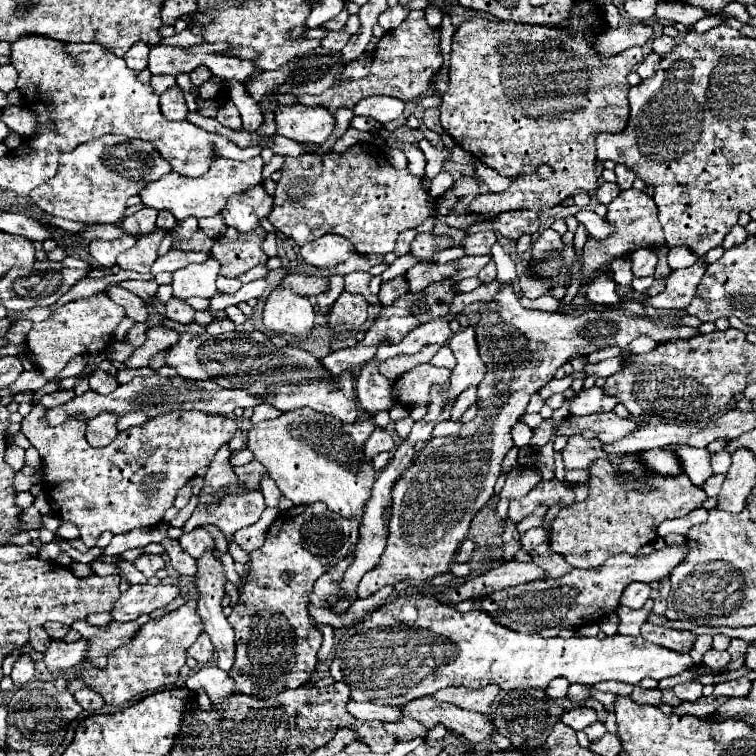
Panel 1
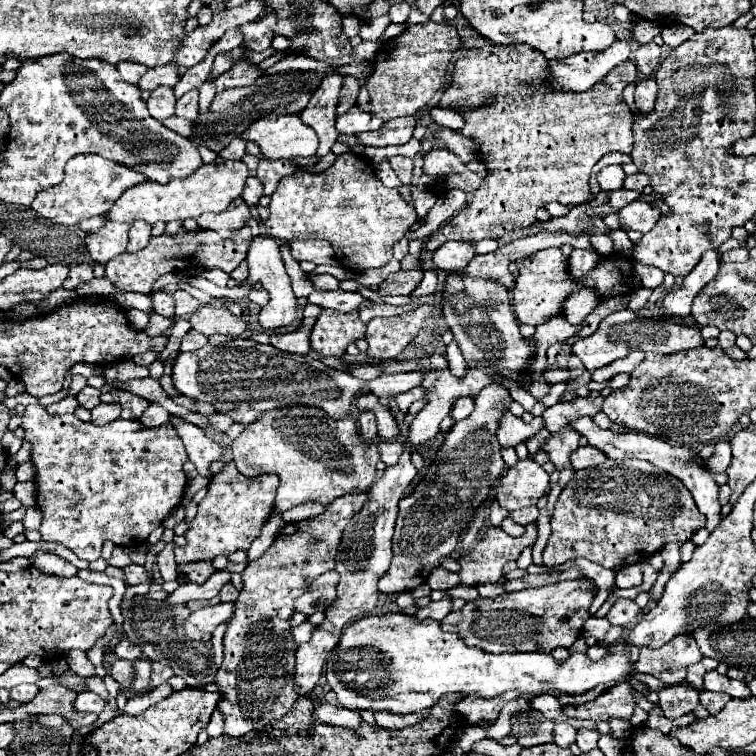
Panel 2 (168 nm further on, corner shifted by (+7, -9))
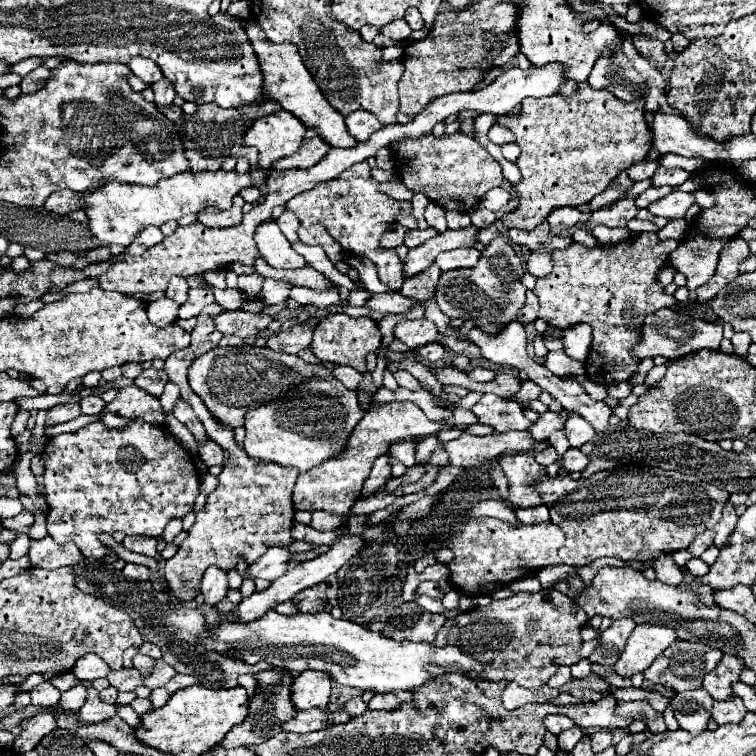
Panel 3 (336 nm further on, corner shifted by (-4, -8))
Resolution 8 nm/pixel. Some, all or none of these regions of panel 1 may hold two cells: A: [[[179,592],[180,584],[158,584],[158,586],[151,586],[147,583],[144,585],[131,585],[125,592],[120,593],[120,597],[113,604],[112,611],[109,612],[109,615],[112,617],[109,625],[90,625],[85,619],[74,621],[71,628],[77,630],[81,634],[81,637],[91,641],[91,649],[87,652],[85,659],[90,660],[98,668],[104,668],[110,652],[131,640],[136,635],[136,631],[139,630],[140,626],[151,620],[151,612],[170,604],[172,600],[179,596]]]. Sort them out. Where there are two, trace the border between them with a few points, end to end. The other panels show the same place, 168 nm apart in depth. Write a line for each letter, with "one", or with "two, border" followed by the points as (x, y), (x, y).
A: two, border (149, 615), (144, 613), (134, 620), (112, 621)

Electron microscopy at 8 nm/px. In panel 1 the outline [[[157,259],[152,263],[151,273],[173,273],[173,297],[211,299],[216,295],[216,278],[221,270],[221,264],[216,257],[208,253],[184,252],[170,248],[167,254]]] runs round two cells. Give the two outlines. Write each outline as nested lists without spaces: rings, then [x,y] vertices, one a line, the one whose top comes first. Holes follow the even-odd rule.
[[[170,248],[170,251],[163,256],[159,256],[152,263],[151,273],[152,275],[159,274],[160,272],[174,273],[176,270],[180,270],[180,267],[188,266],[190,263],[202,263],[209,258],[209,254],[203,254],[201,252],[184,252],[182,250],[176,250]]]
[[[211,254],[202,263],[190,263],[188,266],[180,267],[180,270],[173,273],[171,282],[173,297],[213,298],[216,295],[216,278],[220,270],[220,262]]]

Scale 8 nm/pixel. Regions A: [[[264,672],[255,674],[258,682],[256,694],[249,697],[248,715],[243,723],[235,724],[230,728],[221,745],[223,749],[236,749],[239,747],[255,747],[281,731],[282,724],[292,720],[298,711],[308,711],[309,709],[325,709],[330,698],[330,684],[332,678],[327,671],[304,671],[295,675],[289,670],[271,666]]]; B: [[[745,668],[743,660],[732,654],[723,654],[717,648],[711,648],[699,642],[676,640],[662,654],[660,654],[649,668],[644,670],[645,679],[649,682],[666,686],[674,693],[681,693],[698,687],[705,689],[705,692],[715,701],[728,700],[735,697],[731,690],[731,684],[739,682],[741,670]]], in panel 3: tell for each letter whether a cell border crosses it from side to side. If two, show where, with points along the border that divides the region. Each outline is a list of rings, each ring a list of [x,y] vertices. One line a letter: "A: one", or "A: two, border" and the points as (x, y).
A: two, border (295, 675), (291, 683), (291, 701), (297, 711)
B: two, border (723, 654), (718, 662), (703, 676), (701, 686)

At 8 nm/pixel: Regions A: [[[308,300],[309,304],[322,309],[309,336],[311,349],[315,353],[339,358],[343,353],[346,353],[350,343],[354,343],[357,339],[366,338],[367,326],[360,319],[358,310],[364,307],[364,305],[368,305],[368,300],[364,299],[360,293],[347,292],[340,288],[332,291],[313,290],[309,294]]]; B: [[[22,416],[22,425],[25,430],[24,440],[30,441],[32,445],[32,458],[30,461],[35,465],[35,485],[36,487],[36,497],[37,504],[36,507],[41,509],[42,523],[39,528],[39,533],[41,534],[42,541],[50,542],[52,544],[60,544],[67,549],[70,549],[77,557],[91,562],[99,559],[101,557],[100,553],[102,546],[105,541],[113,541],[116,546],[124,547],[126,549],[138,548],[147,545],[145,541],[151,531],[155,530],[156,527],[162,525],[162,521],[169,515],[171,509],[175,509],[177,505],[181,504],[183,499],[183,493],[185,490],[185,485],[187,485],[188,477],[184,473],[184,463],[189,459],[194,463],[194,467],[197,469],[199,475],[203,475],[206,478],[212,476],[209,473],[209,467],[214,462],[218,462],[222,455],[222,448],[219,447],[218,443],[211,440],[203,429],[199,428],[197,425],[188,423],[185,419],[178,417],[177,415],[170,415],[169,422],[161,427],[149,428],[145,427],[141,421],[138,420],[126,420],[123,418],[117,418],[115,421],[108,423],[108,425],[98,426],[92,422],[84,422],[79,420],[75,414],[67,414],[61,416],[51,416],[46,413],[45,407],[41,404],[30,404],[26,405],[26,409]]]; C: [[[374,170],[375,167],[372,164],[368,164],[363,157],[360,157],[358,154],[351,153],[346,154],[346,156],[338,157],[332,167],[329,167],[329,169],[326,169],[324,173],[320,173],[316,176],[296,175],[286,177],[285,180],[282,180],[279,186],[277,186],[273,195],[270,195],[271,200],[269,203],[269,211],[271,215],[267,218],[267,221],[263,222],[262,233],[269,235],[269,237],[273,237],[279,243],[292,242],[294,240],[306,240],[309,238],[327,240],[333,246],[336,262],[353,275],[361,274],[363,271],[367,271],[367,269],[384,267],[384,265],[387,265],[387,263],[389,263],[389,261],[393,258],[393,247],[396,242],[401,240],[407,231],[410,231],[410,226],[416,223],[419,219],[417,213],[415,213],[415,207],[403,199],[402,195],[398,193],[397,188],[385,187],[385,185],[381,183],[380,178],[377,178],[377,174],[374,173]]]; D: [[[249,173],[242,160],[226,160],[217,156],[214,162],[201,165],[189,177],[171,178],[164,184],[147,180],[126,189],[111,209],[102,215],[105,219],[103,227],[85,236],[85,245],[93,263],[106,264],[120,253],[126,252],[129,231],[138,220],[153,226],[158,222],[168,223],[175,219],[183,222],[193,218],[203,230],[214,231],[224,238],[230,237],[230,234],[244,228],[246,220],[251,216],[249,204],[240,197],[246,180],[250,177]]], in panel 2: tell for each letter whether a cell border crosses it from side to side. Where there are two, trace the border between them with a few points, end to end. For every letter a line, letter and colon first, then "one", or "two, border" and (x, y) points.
A: two, border (322, 310), (325, 308), (342, 312), (357, 312)
B: two, border (169, 422), (180, 439), (188, 458)
C: one
D: two, border (239, 196), (223, 210), (205, 211), (197, 220)

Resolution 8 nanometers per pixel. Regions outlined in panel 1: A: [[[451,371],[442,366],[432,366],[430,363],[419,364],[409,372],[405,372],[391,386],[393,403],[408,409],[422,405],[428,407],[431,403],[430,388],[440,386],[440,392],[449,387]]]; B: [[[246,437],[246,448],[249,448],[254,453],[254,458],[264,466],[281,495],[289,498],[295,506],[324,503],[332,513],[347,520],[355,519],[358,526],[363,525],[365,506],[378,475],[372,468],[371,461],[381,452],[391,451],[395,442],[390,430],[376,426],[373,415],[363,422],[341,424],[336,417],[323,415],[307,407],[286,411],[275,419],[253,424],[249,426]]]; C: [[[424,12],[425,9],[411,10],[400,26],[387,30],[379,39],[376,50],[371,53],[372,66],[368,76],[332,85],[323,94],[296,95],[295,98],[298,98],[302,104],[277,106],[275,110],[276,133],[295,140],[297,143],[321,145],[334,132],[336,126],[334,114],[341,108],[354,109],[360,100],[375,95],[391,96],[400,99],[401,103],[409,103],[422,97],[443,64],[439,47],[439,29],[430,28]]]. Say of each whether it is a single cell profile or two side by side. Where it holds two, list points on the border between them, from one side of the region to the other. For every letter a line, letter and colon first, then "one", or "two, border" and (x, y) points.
A: one
B: two, border (377, 427), (369, 434), (362, 446), (362, 458), (365, 461), (370, 461)
C: two, border (302, 104), (323, 105), (333, 115)

